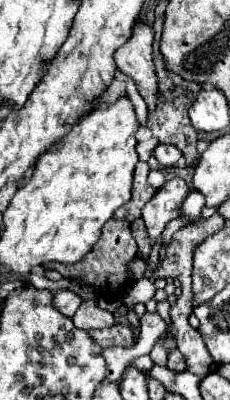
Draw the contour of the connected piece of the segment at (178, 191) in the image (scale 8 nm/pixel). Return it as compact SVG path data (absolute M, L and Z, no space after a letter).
M171 178L167 180L161 188L157 188L157 192L153 194L153 198L145 204L143 208L143 220L147 226L147 234L151 238L151 242L157 242L157 238L161 236L165 224L173 218L177 218L177 210L183 202L183 198L187 196L189 188L185 184L185 180L181 178Z

